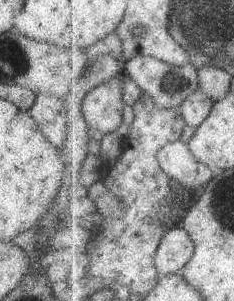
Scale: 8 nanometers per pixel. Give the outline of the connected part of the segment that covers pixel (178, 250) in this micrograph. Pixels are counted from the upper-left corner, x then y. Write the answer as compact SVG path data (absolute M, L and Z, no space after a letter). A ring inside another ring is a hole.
M181 223L175 224L163 239L156 263L162 274L180 274L195 255L195 240Z

